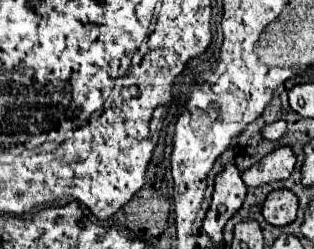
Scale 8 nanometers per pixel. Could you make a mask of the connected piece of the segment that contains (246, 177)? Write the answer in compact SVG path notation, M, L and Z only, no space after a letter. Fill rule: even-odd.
M283 146L261 158L249 170L245 170L241 174L241 180L249 188L259 188L275 180L287 180L293 168L295 168L295 154L289 146Z

